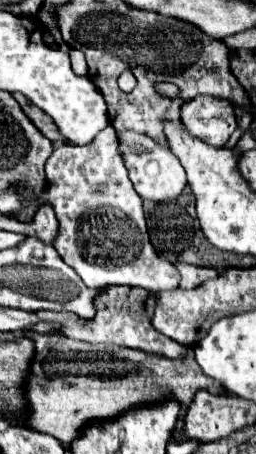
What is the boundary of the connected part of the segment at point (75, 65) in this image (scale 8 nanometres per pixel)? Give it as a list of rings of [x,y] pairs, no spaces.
[[[70,49],[70,61],[72,61],[72,71],[76,75],[86,75],[88,73],[88,66],[84,55],[76,49]]]

